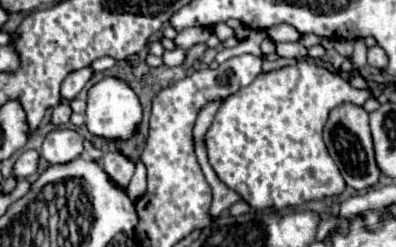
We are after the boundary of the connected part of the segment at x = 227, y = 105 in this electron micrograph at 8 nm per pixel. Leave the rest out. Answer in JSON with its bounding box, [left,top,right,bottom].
[203,60,371,210]

